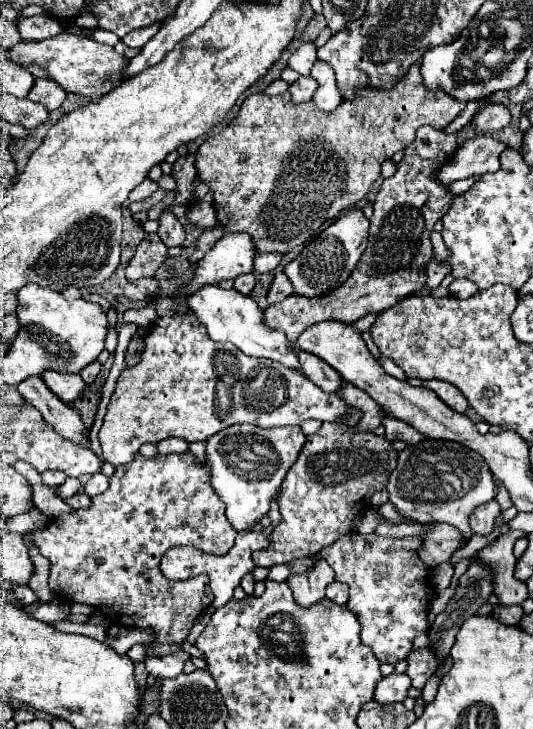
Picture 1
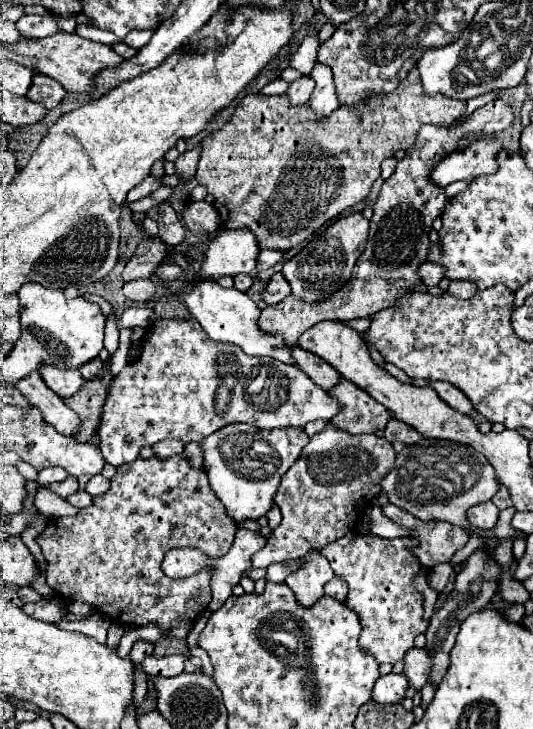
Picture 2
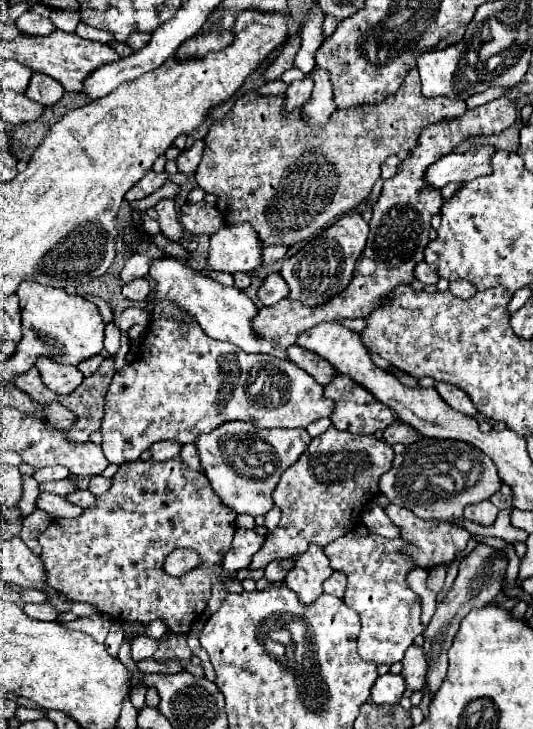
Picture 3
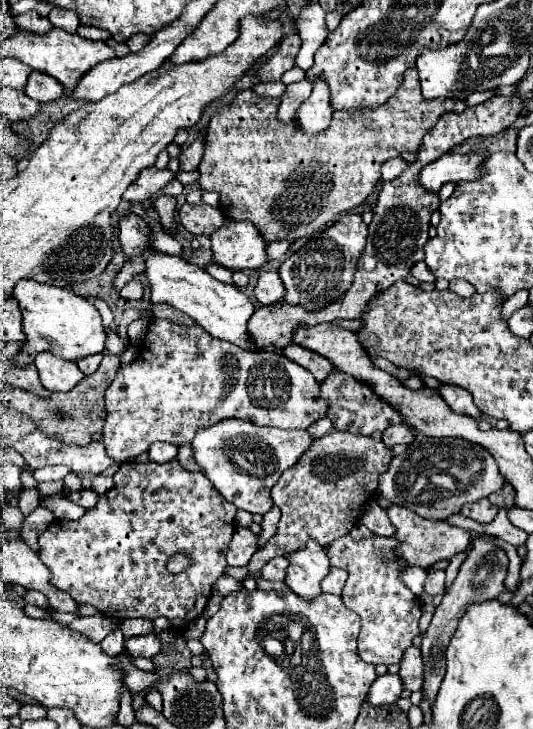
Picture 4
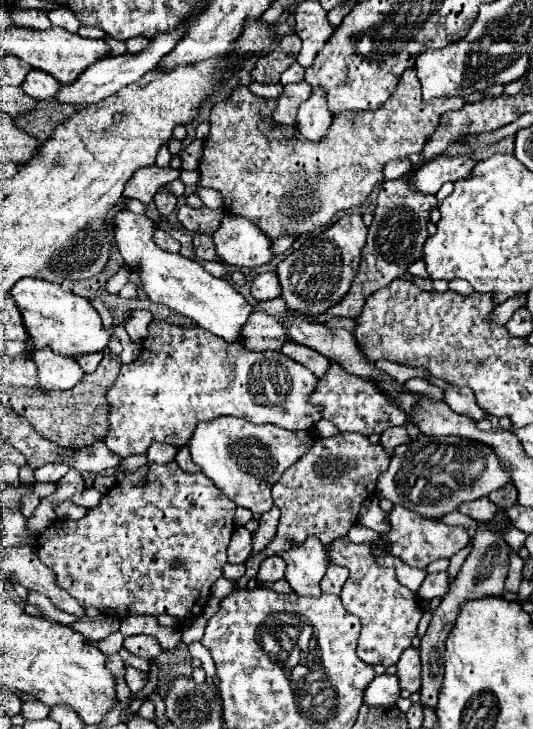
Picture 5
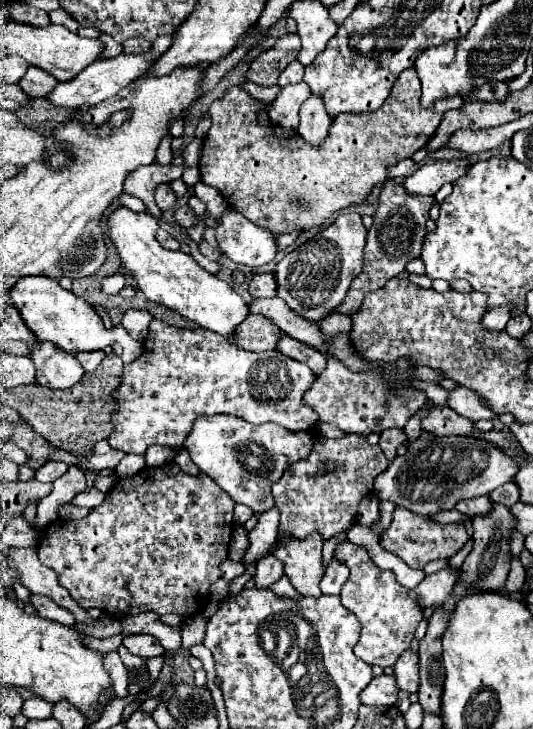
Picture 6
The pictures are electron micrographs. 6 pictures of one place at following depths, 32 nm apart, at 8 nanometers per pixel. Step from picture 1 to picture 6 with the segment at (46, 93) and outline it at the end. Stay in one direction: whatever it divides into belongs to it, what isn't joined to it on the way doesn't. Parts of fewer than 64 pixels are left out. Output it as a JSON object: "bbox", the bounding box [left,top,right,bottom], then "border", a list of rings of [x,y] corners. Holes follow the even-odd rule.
{"bbox":[20,68,58,96],"border":[[[28,68],[28,72],[24,74],[24,80],[20,80],[20,88],[28,94],[28,96],[46,96],[58,82],[52,80],[52,76],[48,76],[48,72],[44,72],[42,68]]]}

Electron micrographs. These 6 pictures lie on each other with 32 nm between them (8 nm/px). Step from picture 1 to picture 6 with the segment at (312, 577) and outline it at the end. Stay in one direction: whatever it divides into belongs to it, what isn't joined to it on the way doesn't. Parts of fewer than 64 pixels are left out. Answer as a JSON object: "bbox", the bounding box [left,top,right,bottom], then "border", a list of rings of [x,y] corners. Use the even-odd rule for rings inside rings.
{"bbox":[272,532,322,598],"border":[[[316,532],[304,540],[284,540],[284,544],[280,544],[280,548],[276,548],[276,552],[272,552],[278,560],[282,560],[284,564],[284,572],[290,578],[292,586],[302,594],[302,596],[314,596],[318,598],[322,592],[318,588],[320,580],[322,580],[322,540],[320,536],[316,536]]]}

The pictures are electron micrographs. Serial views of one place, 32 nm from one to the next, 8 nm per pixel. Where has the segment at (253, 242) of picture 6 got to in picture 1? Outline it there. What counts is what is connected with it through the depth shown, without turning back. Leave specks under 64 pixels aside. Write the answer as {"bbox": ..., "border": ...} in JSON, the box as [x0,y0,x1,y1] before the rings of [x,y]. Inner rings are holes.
{"bbox":[178,232,256,296],"border":[[[234,232],[222,236],[198,262],[194,278],[178,290],[180,296],[192,294],[204,284],[218,284],[224,278],[236,278],[238,274],[254,272],[256,248],[252,244],[252,236],[244,232]]]}

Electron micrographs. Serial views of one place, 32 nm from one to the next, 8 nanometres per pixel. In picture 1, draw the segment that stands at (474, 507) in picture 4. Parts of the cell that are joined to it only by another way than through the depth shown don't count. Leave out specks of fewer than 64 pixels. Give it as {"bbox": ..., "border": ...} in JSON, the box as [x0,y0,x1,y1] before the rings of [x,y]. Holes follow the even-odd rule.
{"bbox":[470,500,500,536],"border":[[[494,500],[488,502],[488,504],[482,504],[476,510],[472,510],[472,516],[470,516],[472,532],[488,536],[494,530],[494,522],[496,522],[498,514],[500,514],[500,508],[498,508],[498,504]]]}

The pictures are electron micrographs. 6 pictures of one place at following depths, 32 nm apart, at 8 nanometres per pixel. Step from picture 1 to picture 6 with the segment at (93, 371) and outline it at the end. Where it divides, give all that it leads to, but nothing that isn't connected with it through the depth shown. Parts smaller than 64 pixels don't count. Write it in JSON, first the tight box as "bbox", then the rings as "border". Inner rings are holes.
{"bbox":[76,350,106,372],"border":[[[96,350],[96,352],[80,352],[80,354],[76,354],[78,362],[82,364],[82,368],[84,368],[86,372],[96,370],[96,366],[102,362],[104,356],[106,356],[104,350]]]}

